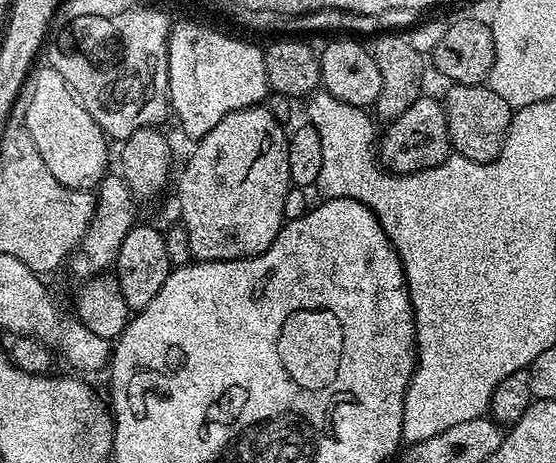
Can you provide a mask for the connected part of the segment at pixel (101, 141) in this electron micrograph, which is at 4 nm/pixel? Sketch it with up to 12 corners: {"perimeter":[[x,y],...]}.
{"perimeter":[[53,66],[25,117],[59,184],[92,191],[110,143]]}

